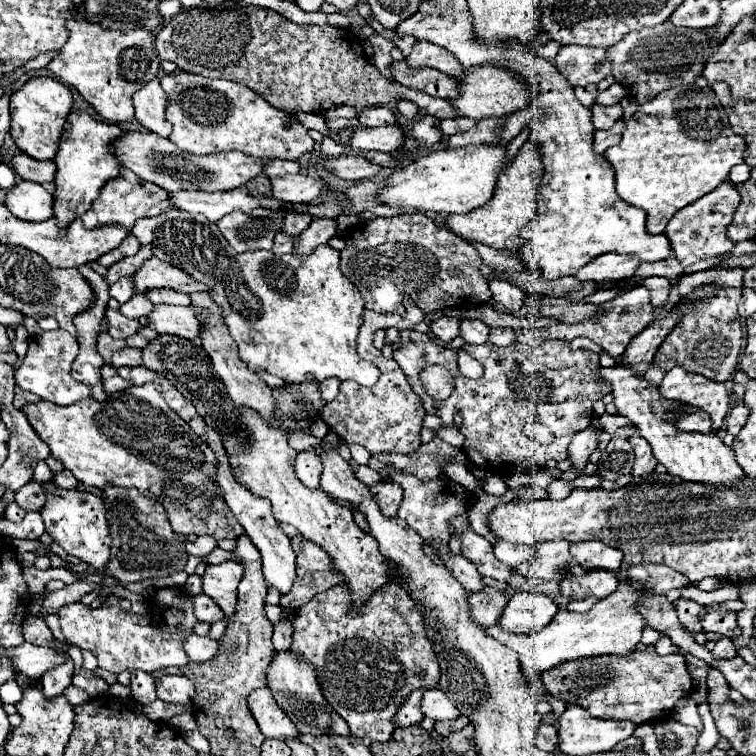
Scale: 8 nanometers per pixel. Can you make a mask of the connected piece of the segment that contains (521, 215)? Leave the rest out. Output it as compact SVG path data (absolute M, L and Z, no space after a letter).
M526 141L524 147L518 151L516 159L500 173L492 199L484 207L474 209L466 215L446 217L446 227L458 237L466 239L468 243L482 243L494 249L518 251L522 247L520 229L528 227L530 223L538 219L536 195L540 191L540 181L534 181L534 177L540 177L540 175L534 175L534 147L532 147L532 141Z

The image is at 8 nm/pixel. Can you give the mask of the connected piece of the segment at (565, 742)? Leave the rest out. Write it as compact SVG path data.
M566 705L566 711L560 715L558 739L560 751L566 755L590 755L590 753L604 753L612 751L620 741L632 737L636 725L632 721L604 721L588 715L580 705Z

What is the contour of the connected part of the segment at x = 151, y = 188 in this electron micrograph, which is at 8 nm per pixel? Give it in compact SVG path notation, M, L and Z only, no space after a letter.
M122 169L120 177L108 181L102 187L98 199L92 203L92 207L80 219L82 219L86 229L98 229L98 227L106 227L106 225L120 225L126 231L132 231L136 219L162 215L168 209L174 209L174 207L168 203L168 193L162 187L156 187L156 185L140 179L132 171Z

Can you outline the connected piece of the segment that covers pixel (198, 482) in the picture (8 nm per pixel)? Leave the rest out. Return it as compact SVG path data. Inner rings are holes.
M160 383L134 385L128 391L108 395L106 401L86 399L68 407L40 401L22 411L52 455L84 485L98 489L106 485L136 487L148 499L170 499L202 519L212 513L214 499L224 497L216 483L216 453L168 407L160 393ZM154 483L164 487L162 495L150 493L150 485Z

